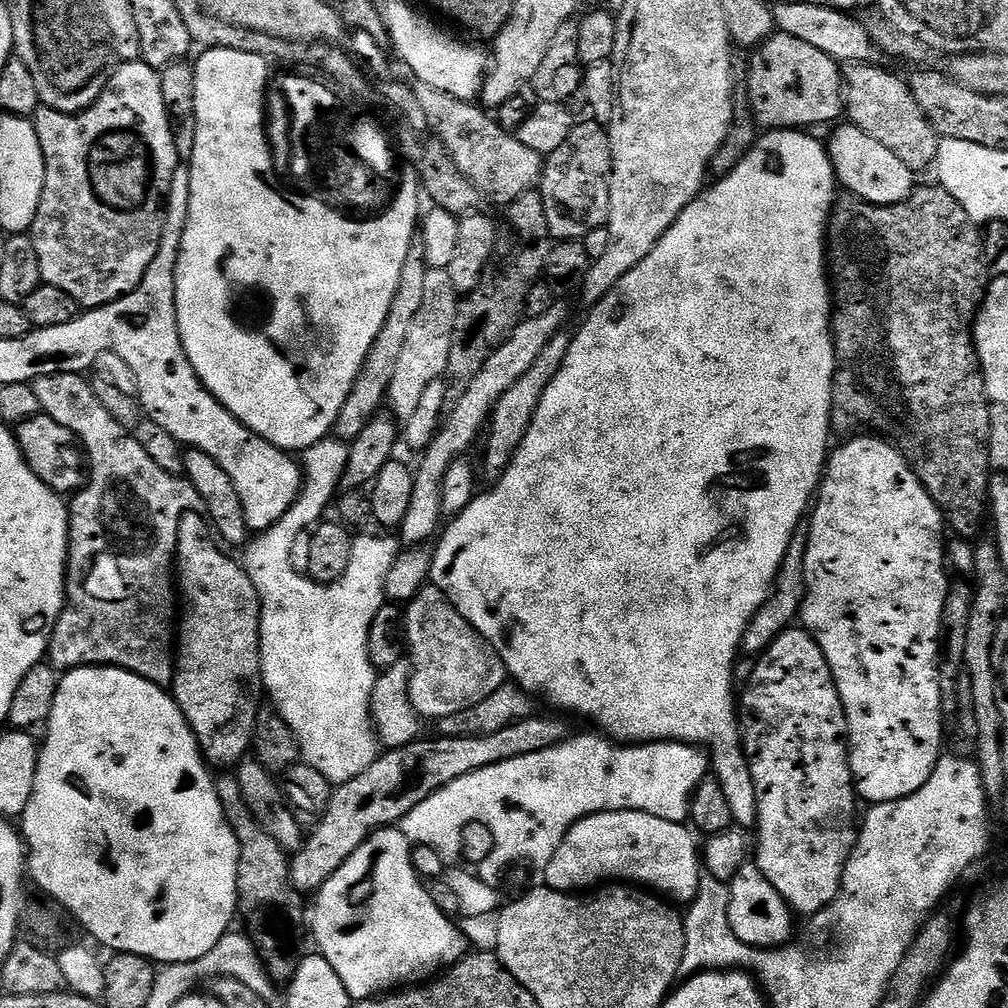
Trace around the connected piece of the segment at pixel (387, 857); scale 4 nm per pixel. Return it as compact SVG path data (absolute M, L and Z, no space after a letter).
M399 827L380 828L377 832L368 836L366 842L362 842L362 846L358 846L358 850L354 850L354 854L350 854L350 858L346 858L346 862L342 866L338 866L338 870L334 870L331 878L320 887L319 892L315 893L316 909L313 912L311 909L310 912L310 932L312 928L313 934L316 935L316 944L320 947L317 948L319 955L326 957L330 962L330 966L334 966L334 974L338 974L338 978L342 978L342 986L346 986L346 990L353 1001L359 1002L379 998L399 989L401 986L412 986L417 982L427 981L429 979L428 972L433 971L432 973L435 973L437 970L444 970L457 964L458 961L464 959L469 951L468 939L460 933L457 921L446 915L436 905L434 898L430 898L421 877L417 876L412 865L412 849L413 845L409 844L404 835L400 833Z

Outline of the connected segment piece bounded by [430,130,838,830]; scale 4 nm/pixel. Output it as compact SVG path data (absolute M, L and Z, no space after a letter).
M768 130L757 139L756 145L745 154L742 162L738 162L738 166L734 166L730 174L719 177L715 183L713 188L705 187L700 195L694 198L694 202L690 202L690 206L686 206L686 210L678 214L674 226L670 226L670 230L662 234L658 246L654 246L654 250L650 250L650 254L646 254L646 258L642 258L642 262L638 262L638 266L634 266L630 274L623 276L597 304L591 305L589 312L592 313L585 318L584 325L574 332L572 345L566 354L566 362L562 362L562 370L558 370L554 382L546 386L546 394L542 394L542 402L538 402L538 410L530 422L530 430L526 430L526 438L522 438L522 446L518 446L502 478L495 481L489 492L481 491L477 494L470 502L470 506L466 506L466 510L451 517L446 527L439 533L435 541L436 548L434 547L432 552L430 580L435 587L446 590L448 601L454 604L457 610L463 612L465 618L471 620L475 628L480 629L480 632L488 637L490 646L494 646L494 650L502 658L505 673L527 692L537 697L545 696L556 707L553 709L564 714L573 712L576 716L589 716L598 727L604 728L600 730L605 737L623 742L628 746L650 744L658 740L676 740L680 744L695 744L707 750L710 753L711 775L722 786L722 794L726 794L726 803L730 806L733 825L748 830L755 825L758 818L758 794L754 790L754 778L750 774L748 765L750 757L745 752L740 739L738 696L737 693L732 693L734 690L732 675L738 653L744 643L746 630L756 611L766 602L772 583L776 581L776 576L780 572L782 558L786 558L790 538L796 533L797 526L805 519L817 495L818 485L821 483L822 473L830 455L828 432L830 433L832 428L832 379L836 373L836 347L832 341L834 305L826 255L826 237L828 217L831 216L832 206L838 199L838 191L836 192L838 181L836 171L832 169L832 160L828 156L827 147L821 141L819 144L812 134L804 130Z

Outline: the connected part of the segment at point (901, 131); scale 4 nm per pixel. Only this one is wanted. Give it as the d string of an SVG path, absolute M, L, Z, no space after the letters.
M875 63L850 64L843 69L847 123L858 126L862 134L870 134L874 142L882 142L890 154L906 162L913 174L920 174L923 168L931 169L936 163L941 137L937 136L926 114L922 114L909 81L876 67Z

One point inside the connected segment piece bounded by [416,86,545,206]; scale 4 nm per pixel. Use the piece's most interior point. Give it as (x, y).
(490, 155)

